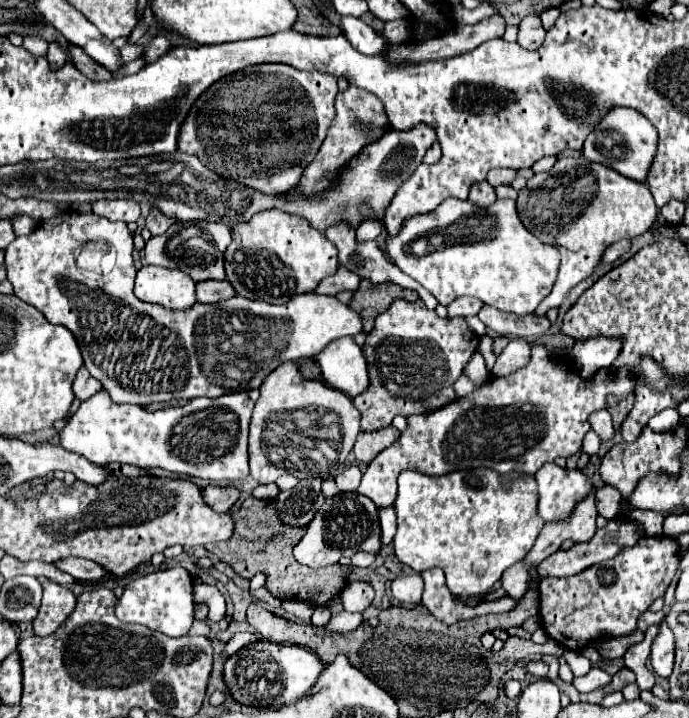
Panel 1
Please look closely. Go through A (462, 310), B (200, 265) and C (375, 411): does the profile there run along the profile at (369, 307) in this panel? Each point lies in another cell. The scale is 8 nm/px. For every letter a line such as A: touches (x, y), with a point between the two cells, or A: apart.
A: apart
B: apart
C: touches (380, 313)

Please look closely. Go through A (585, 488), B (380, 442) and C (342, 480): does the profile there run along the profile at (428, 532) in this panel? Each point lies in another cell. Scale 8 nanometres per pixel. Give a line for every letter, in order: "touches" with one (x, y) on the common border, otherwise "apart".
A: touches (538, 500)
B: apart
C: apart

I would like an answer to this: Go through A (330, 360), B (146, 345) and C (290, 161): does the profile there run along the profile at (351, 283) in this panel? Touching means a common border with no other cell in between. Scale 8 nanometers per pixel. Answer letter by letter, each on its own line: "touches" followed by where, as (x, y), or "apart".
A: apart
B: touches (324, 294)
C: apart

